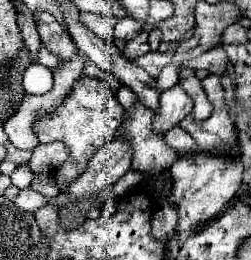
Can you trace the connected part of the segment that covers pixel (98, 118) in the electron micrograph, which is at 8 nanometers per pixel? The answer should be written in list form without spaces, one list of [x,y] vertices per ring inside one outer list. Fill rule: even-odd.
[[[78,78],[76,84],[72,86],[72,90],[68,92],[68,96],[62,100],[62,104],[56,110],[36,118],[34,132],[36,132],[40,144],[48,144],[54,140],[68,140],[70,158],[54,170],[54,180],[56,180],[56,186],[60,192],[64,192],[66,186],[70,186],[80,174],[84,174],[90,158],[118,130],[118,126],[122,122],[122,114],[124,114],[124,108],[118,104],[116,94],[110,90],[106,80],[102,80],[102,78]]]

